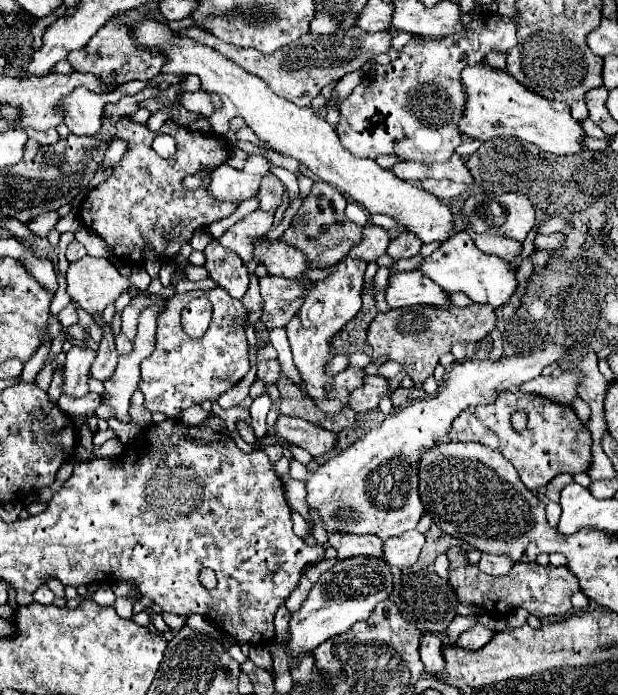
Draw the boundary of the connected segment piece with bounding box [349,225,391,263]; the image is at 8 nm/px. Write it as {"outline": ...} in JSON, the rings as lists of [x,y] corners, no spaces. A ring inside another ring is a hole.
{"outline":[[[367,225],[365,227],[365,237],[363,237],[363,241],[361,243],[357,243],[351,251],[349,251],[349,255],[351,257],[359,257],[359,259],[363,259],[363,261],[377,261],[381,255],[385,255],[385,251],[387,251],[387,247],[389,247],[389,241],[391,241],[391,235],[389,235],[389,231],[387,229],[383,229],[383,227],[371,227],[371,225]]]}

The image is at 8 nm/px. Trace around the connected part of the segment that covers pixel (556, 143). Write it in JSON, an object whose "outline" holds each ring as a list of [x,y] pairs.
{"outline":[[[485,61],[465,67],[461,73],[461,83],[467,91],[465,113],[459,125],[463,135],[479,141],[489,141],[493,137],[515,137],[553,155],[573,155],[585,149],[581,145],[585,131],[577,121],[573,121],[569,105],[535,95],[519,81],[513,81],[513,77],[509,77],[505,71],[495,69]]]}

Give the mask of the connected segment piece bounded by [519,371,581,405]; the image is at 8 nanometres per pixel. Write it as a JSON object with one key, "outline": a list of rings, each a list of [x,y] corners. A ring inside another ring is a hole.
{"outline":[[[565,371],[561,377],[535,377],[533,381],[527,381],[525,385],[519,385],[519,391],[523,393],[535,393],[543,395],[551,401],[557,401],[561,405],[571,405],[573,397],[577,395],[579,375],[575,371]]]}

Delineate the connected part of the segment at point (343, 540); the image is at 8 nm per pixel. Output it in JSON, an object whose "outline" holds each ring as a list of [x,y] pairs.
{"outline":[[[331,533],[329,545],[337,551],[337,561],[345,561],[349,557],[367,555],[383,559],[383,541],[375,535],[347,535],[347,533]]]}

